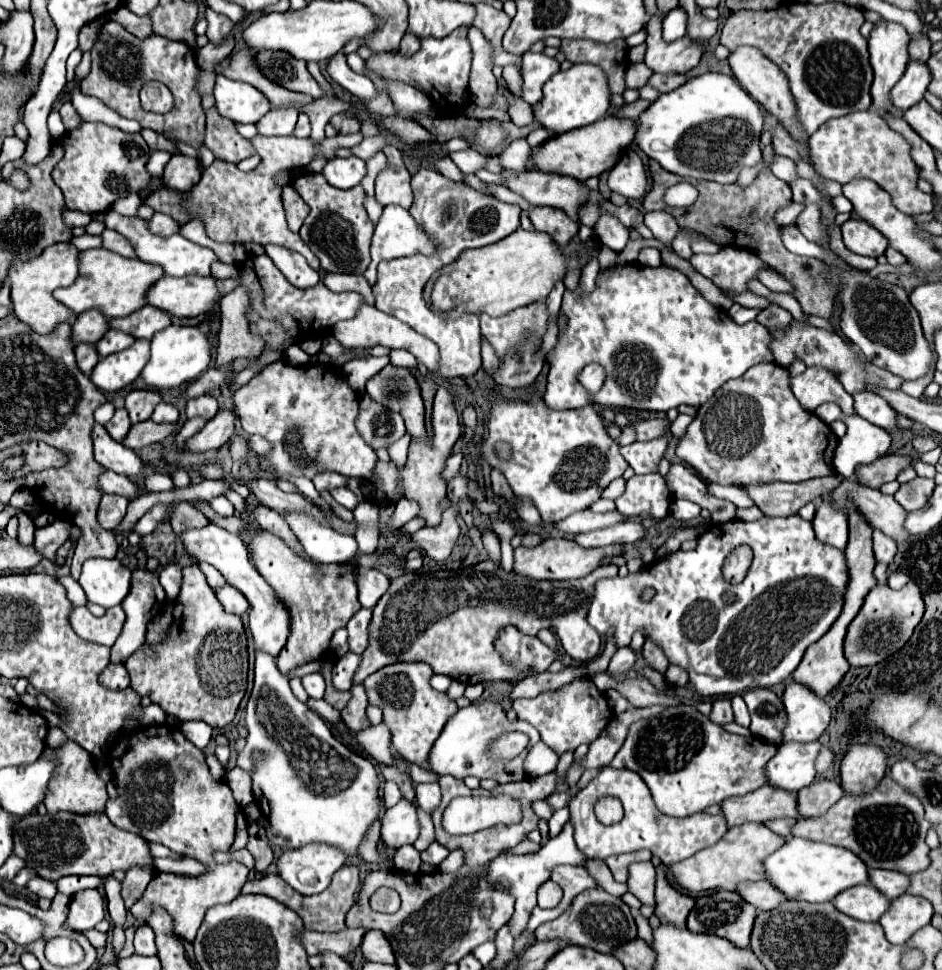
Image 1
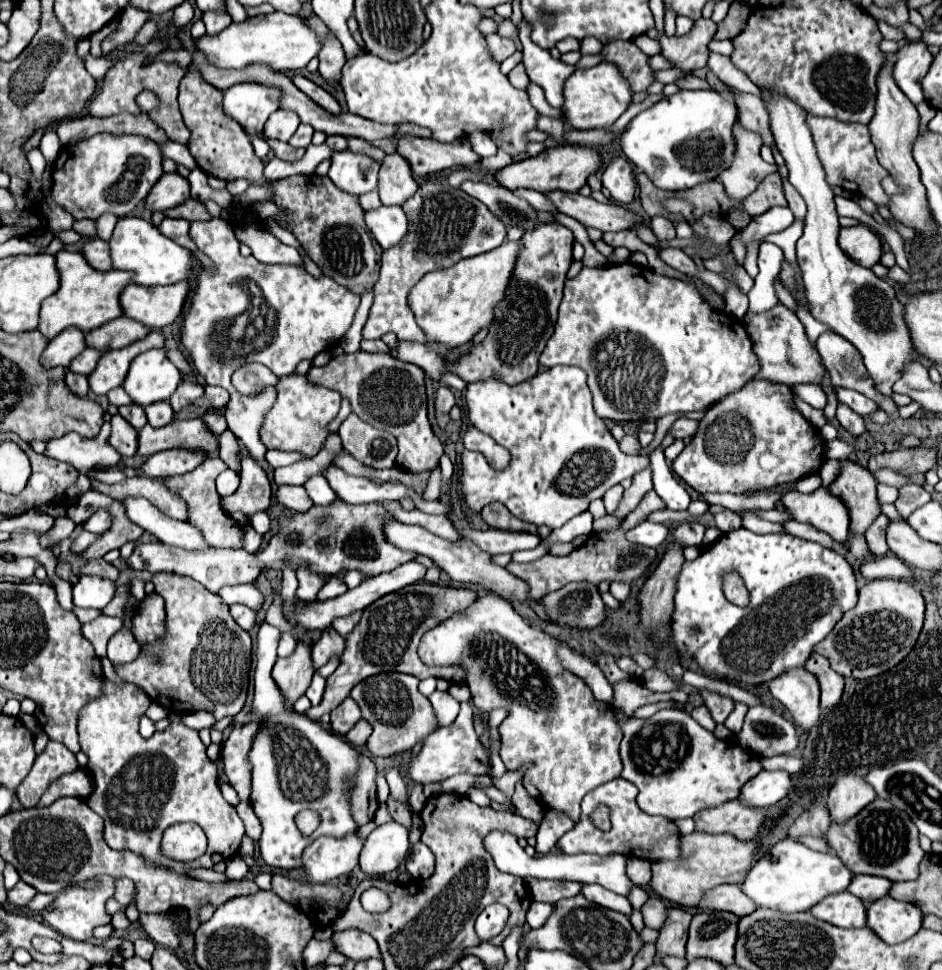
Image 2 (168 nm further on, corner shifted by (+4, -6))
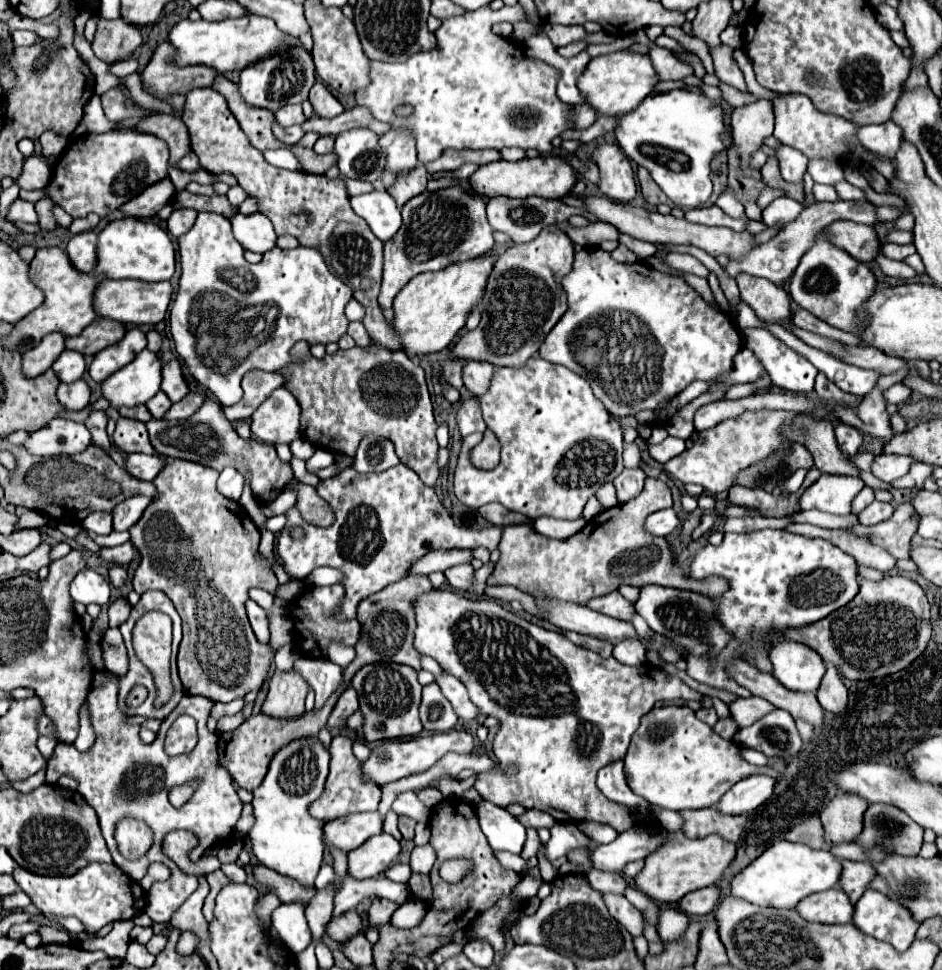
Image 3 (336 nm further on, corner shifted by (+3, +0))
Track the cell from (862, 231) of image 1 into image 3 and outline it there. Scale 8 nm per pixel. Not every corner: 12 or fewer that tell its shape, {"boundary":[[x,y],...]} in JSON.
{"boundary":[[839,220],[825,232],[859,262],[875,260],[875,228]]}

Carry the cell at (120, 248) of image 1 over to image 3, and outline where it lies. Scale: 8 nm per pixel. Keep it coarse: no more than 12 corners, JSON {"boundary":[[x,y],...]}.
{"boundary":[[97,234],[69,240],[67,256],[79,272],[93,272]]}

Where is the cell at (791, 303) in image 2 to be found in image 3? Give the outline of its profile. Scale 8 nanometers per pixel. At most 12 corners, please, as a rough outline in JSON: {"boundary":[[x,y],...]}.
{"boundary":[[867,200],[819,202],[725,268],[785,284],[835,220],[879,224]]}

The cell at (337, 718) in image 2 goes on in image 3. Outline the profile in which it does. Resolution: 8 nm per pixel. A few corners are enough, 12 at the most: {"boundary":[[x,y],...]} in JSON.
{"boundary":[[353,686],[341,692],[329,726],[345,726],[359,708],[357,692]]}

